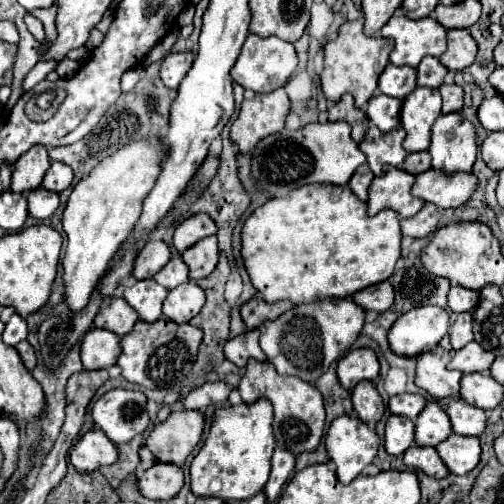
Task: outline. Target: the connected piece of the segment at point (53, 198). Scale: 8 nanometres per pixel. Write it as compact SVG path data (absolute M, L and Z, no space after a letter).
M44 187L34 189L28 193L28 211L36 219L48 219L58 209L60 197L54 191L48 191Z

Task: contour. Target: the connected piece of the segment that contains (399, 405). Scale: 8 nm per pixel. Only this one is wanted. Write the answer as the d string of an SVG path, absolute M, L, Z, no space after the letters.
M402 393L402 395L394 395L390 397L388 401L388 409L394 413L394 415L402 415L402 417L408 417L408 419L416 419L418 413L424 409L424 397L422 395L410 395L410 393Z

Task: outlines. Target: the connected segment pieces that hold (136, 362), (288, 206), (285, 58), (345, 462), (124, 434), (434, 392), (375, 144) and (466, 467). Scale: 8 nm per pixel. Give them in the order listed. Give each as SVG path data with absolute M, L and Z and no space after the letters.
M168 317L156 323L136 321L134 329L120 339L122 353L116 365L122 369L122 377L130 383L142 385L146 389L170 389L182 383L196 361L198 345L202 341L202 331L190 323L174 323Z
M304 185L290 191L284 197L274 197L258 207L242 227L242 261L254 289L268 301L288 299L294 305L314 303L330 297L350 297L356 291L386 281L394 273L394 265L400 257L400 223L398 215L390 209L382 209L370 217L366 203L358 201L348 187L332 191L328 185Z
M250 33L236 65L232 67L232 79L240 83L244 89L252 89L254 93L270 93L282 87L290 79L296 65L298 65L298 57L294 45L282 41L280 37L258 37Z
M342 415L332 421L324 439L330 459L336 463L340 483L350 483L370 465L378 453L378 435L358 417Z
M110 389L94 403L92 419L114 445L126 443L144 433L150 423L146 395L142 391Z
M438 345L426 353L420 353L416 359L416 385L420 389L436 399L458 395L462 373L446 367L450 361L450 353L446 349Z
M370 125L366 129L360 149L366 155L366 161L368 161L374 175L380 175L384 165L394 165L394 167L402 165L402 161L406 157L402 143L404 143L404 129L402 127L398 127L390 133L380 133L380 129L374 125Z
M452 433L436 447L444 465L454 475L466 475L472 471L480 461L480 441L478 437L466 437Z

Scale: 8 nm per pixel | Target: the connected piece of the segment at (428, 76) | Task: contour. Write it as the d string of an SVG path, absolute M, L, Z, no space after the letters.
M424 57L416 67L416 71L418 71L418 77L416 77L418 85L426 85L434 89L438 89L444 83L444 77L448 73L446 67L436 57Z

